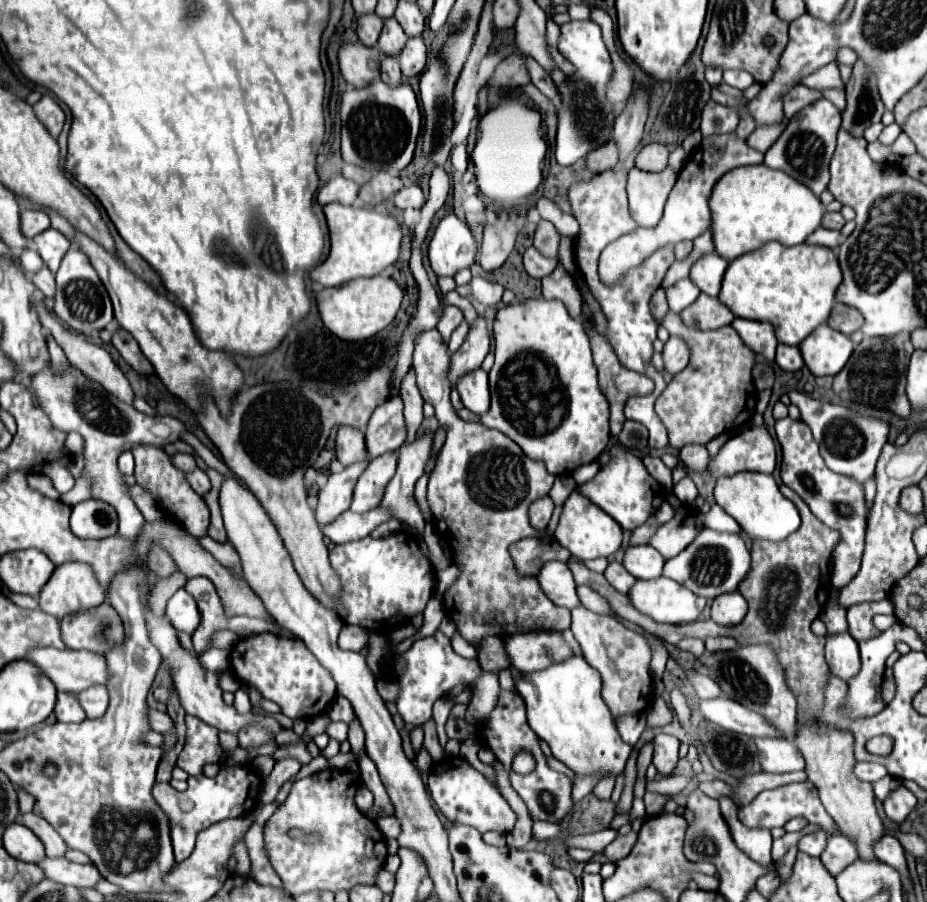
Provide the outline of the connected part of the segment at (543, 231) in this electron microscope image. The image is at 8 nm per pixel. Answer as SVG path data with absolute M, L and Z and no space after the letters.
M540 220L538 228L536 228L536 236L534 236L534 246L542 254L556 258L558 242L560 242L560 234L558 234L556 226L552 222L548 222L548 220Z

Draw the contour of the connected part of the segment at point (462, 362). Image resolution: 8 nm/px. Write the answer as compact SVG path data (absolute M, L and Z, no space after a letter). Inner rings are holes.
M480 316L474 326L470 326L468 340L460 346L458 352L450 356L450 368L448 368L448 380L450 384L458 384L462 376L468 372L474 372L482 366L486 354L490 352L490 338L484 318Z

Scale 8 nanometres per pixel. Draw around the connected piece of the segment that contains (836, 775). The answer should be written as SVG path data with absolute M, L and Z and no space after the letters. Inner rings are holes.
M798 726L798 736L794 744L800 748L806 760L808 780L812 780L820 792L820 800L826 812L834 818L840 832L846 834L858 848L862 860L876 860L874 844L884 836L884 824L876 810L876 798L872 784L856 780L852 768L856 764L852 756L852 736L848 732L820 732L820 736L808 736L804 728Z

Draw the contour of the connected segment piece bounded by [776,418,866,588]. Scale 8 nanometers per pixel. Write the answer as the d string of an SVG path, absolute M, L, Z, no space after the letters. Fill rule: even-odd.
M782 418L776 420L776 436L782 446L782 482L792 488L810 506L812 514L822 520L828 528L840 532L840 542L832 552L832 584L836 588L846 586L858 572L864 554L864 534L866 534L866 506L864 488L846 476L840 476L826 468L818 444L812 438L810 428L802 420Z

